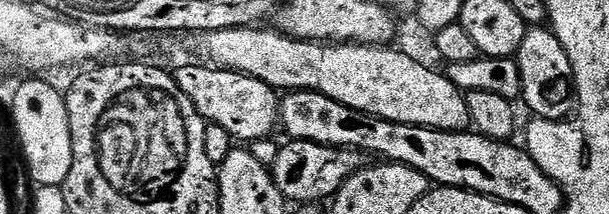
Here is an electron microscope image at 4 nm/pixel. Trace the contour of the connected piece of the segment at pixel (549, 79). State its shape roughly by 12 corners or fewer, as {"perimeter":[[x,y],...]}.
{"perimeter":[[549,28],[514,58],[522,103],[544,121],[573,114],[573,67]]}

